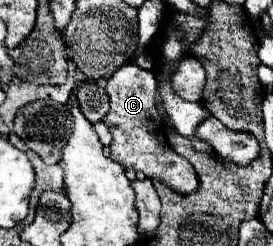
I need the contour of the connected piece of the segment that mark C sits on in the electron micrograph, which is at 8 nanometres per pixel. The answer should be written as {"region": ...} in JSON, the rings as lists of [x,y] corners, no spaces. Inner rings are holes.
{"region":[[[127,64],[119,68],[113,74],[113,78],[107,80],[105,90],[109,94],[111,108],[103,118],[103,122],[113,134],[111,158],[123,166],[133,166],[135,170],[143,170],[147,178],[157,176],[175,192],[193,194],[199,186],[193,166],[179,154],[173,154],[173,150],[165,142],[165,134],[161,134],[165,132],[165,125],[163,118],[157,112],[157,102],[155,102],[155,92],[157,92],[155,74],[149,70],[141,70],[137,64]],[[133,128],[143,128],[143,130],[133,130]]]}

